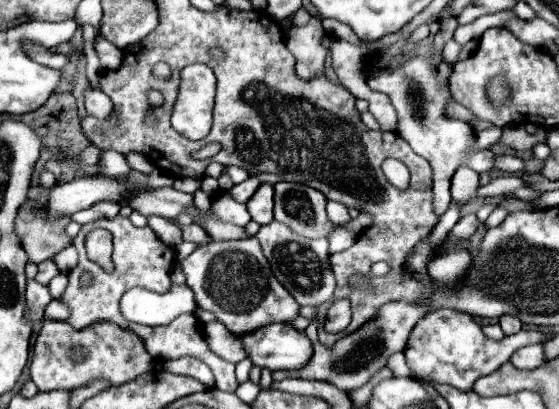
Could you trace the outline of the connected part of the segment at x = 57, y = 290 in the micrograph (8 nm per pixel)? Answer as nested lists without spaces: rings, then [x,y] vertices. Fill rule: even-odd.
[[[58,274],[50,284],[48,284],[48,290],[50,290],[50,294],[54,296],[54,298],[60,298],[62,294],[64,294],[64,288],[66,288],[66,284],[68,284],[68,278],[66,278],[66,274]]]

